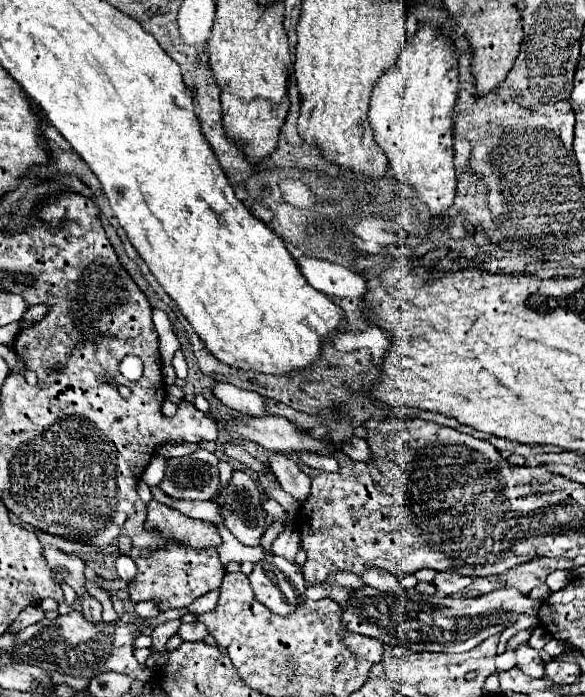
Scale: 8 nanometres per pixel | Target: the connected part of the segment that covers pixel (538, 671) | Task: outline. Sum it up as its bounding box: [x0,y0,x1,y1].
[515,643,545,677]

